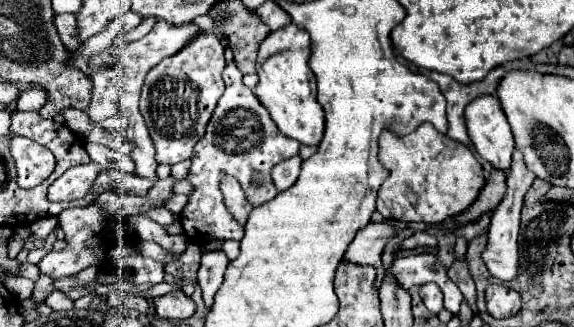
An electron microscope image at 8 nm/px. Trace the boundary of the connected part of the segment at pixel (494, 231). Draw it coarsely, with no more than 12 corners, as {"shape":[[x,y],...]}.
{"shape":[[513,152],[503,202],[491,216],[485,266],[499,280],[519,274],[519,212],[535,180]]}

